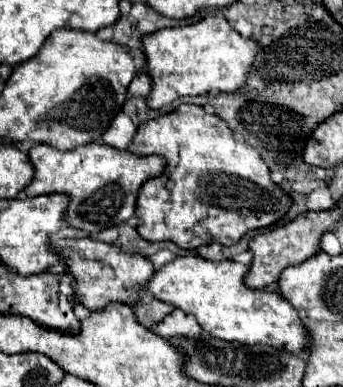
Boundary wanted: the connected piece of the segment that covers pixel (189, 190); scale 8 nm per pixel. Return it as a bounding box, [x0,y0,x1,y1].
[128,105,292,251]

